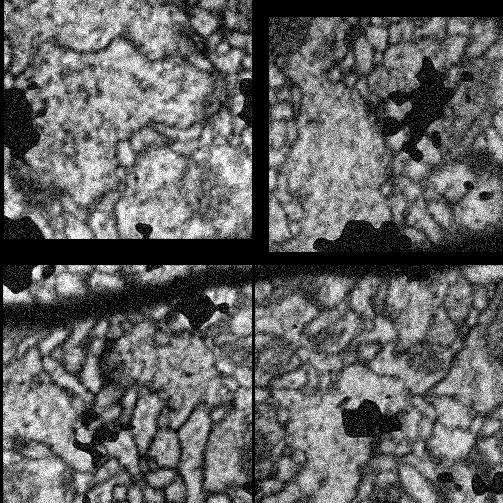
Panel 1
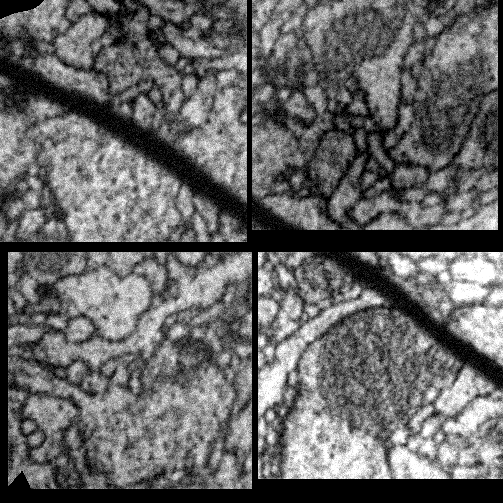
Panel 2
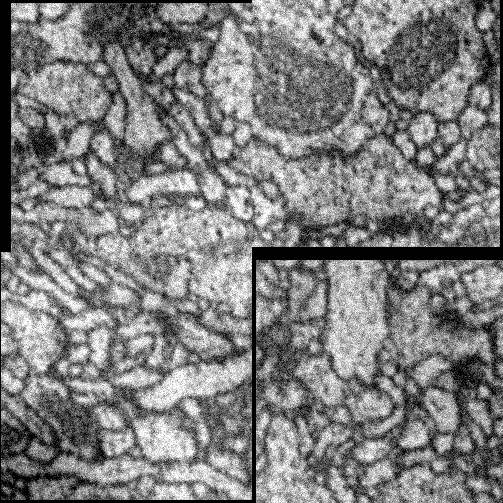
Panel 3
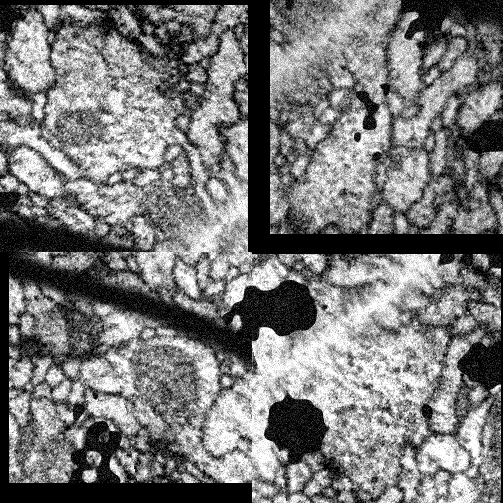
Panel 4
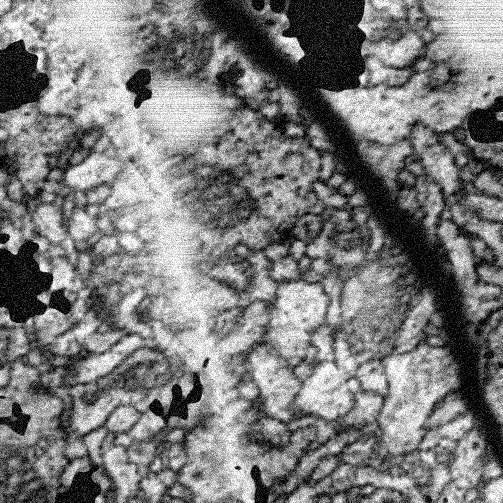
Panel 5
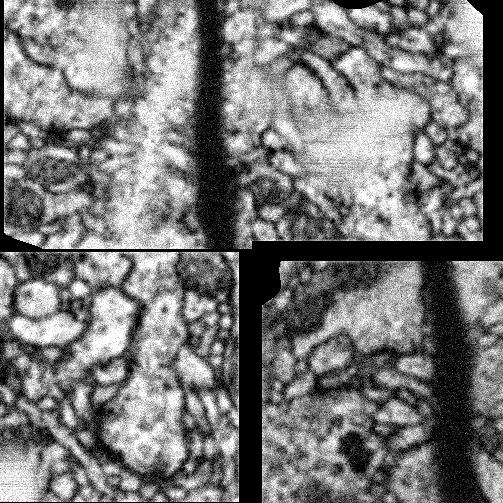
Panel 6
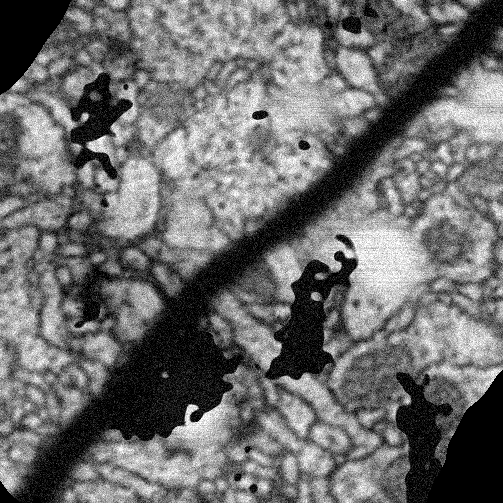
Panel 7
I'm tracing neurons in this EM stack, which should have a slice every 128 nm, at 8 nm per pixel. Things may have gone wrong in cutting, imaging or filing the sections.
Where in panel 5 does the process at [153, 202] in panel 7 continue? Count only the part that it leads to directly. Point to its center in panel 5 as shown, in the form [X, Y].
[386, 114]

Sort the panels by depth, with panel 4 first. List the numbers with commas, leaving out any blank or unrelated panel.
4, 2, 7, 1, 6, 5, 3

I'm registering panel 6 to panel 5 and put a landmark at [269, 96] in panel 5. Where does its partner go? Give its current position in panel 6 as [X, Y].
[414, 428]

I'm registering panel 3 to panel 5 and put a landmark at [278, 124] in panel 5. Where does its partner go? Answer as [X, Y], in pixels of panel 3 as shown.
[369, 502]

